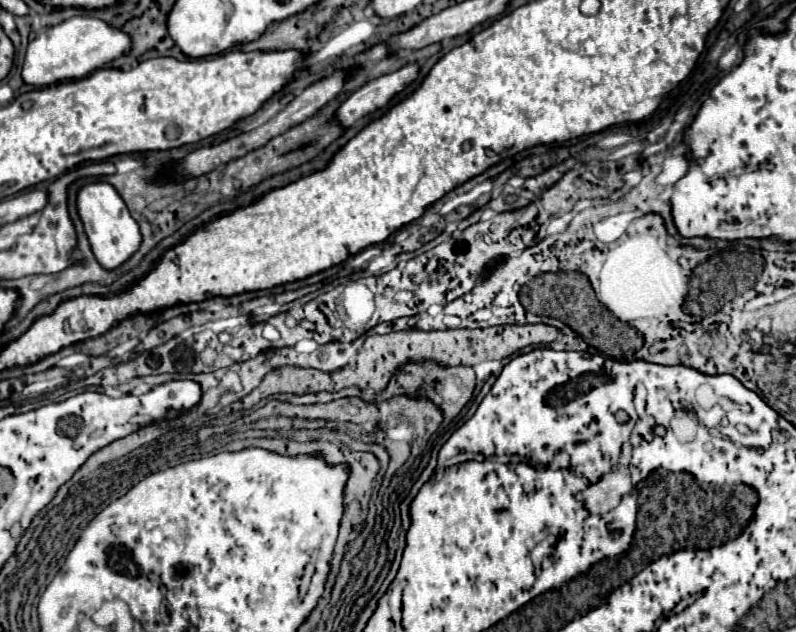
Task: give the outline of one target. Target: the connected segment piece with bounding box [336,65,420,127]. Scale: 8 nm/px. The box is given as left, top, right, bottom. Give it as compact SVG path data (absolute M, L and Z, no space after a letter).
M406 65L394 73L368 81L340 105L336 113L338 121L344 127L350 127L362 117L386 107L398 93L402 93L418 77L418 71L420 65Z

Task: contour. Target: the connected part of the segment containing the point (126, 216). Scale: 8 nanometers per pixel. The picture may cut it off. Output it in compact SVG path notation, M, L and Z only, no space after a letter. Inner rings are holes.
M96 181L96 183L82 185L80 191L76 193L76 209L84 225L84 233L90 241L90 249L102 269L106 271L118 269L140 249L142 235L140 235L138 223L132 219L126 203L110 183Z

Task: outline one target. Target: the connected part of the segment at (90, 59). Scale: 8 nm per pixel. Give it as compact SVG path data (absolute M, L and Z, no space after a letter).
M72 17L60 25L44 29L36 35L34 41L30 41L22 67L22 79L24 83L34 87L54 85L66 79L82 79L92 71L104 67L106 63L128 55L130 49L132 37L128 33L96 17Z

